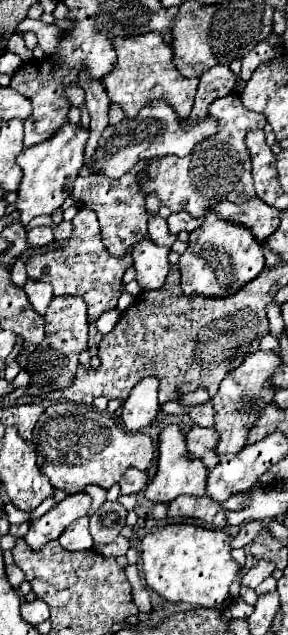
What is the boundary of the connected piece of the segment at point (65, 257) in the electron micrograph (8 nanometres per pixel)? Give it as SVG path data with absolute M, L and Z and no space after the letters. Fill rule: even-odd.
M80 208L80 212L72 220L72 238L68 242L52 242L40 248L32 260L28 260L28 276L32 280L42 280L52 284L54 296L80 296L88 304L88 318L90 318L88 345L98 346L102 334L96 328L96 320L116 308L118 298L122 294L122 276L132 266L132 254L128 252L124 258L114 258L108 254L102 238L100 238L100 224L94 210Z

